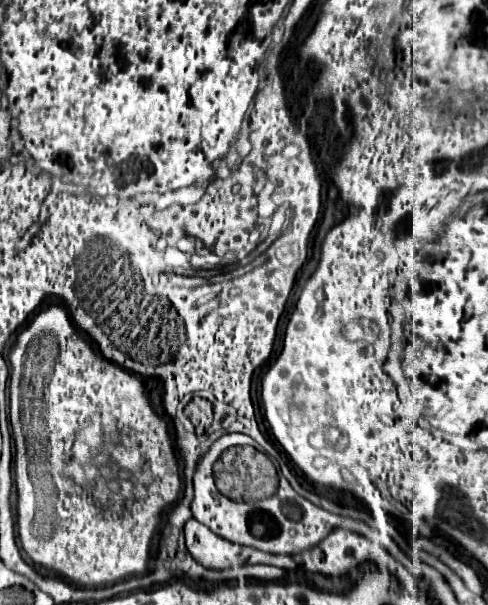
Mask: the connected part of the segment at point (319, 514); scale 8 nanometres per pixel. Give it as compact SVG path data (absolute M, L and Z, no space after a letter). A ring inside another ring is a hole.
M228 433L212 445L212 449L204 455L204 459L200 459L198 471L194 475L194 501L192 501L194 519L204 523L216 535L220 535L222 539L228 539L232 543L244 545L244 547L254 547L254 549L260 549L264 553L280 553L280 555L302 553L304 549L318 545L336 527L352 529L354 533L364 533L364 537L368 537L370 541L378 541L378 543L384 545L382 537L372 527L368 527L366 523L346 519L346 517L338 517L338 515L324 511L322 507L304 499L292 488L280 472L278 473L278 490L274 497L270 497L270 499L264 499L264 501L258 501L258 503L244 503L244 501L236 503L236 501L224 497L212 481L212 461L216 461L216 457L220 457L220 453L224 453L224 449L237 445L252 445L258 449L258 443L252 437L242 435L242 433Z

